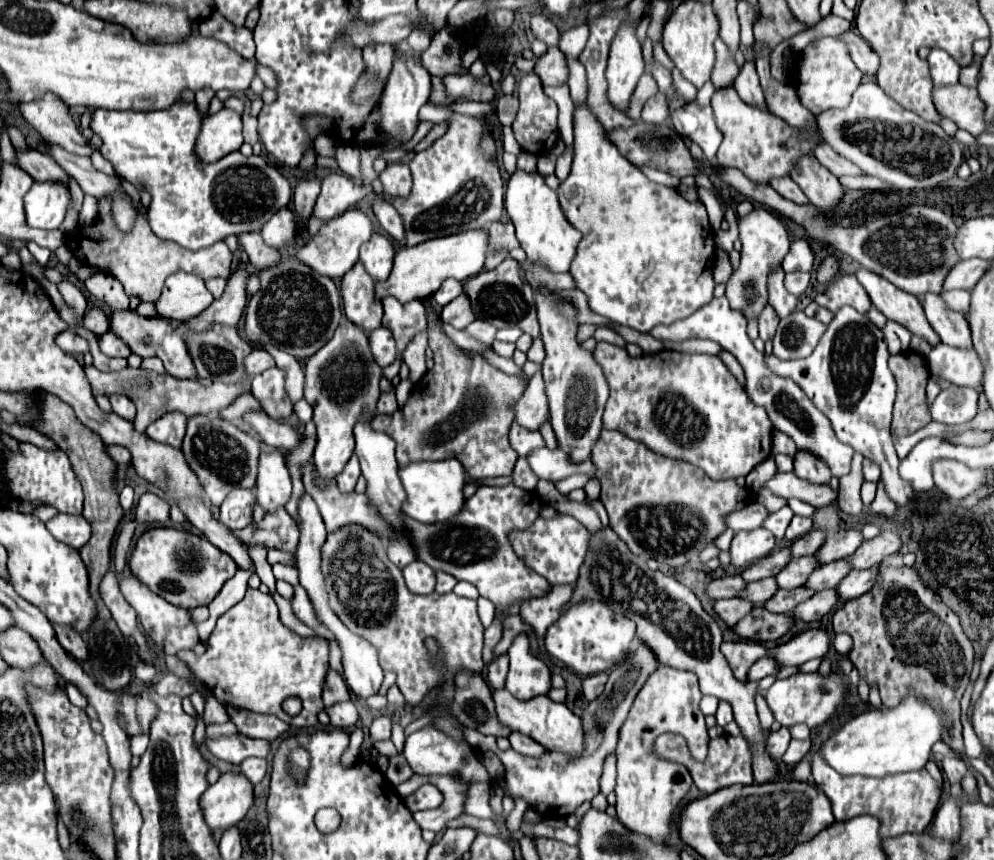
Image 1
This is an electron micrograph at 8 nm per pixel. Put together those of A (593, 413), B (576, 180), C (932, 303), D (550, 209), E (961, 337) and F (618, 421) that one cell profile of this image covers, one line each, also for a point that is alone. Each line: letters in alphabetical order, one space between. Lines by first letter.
A
B
C E
D
F

